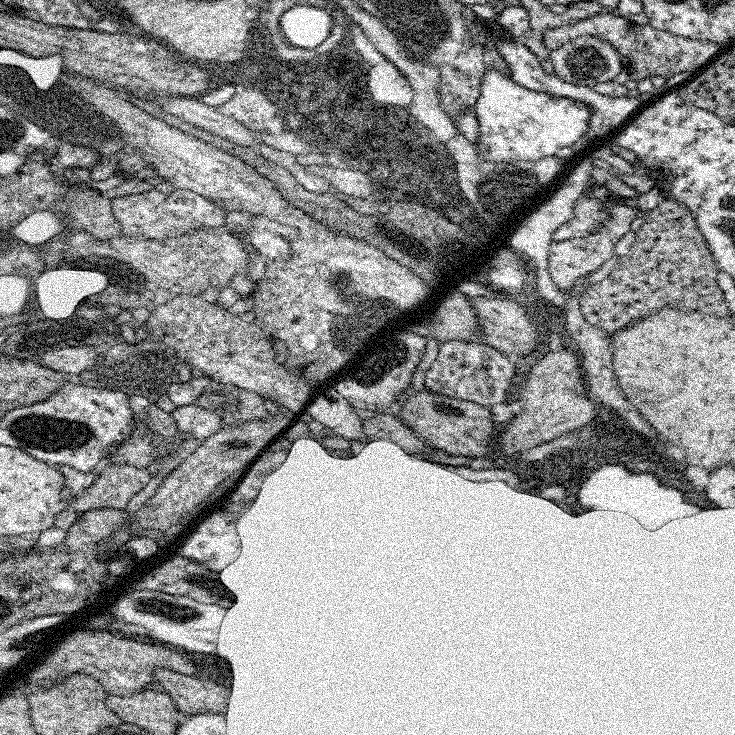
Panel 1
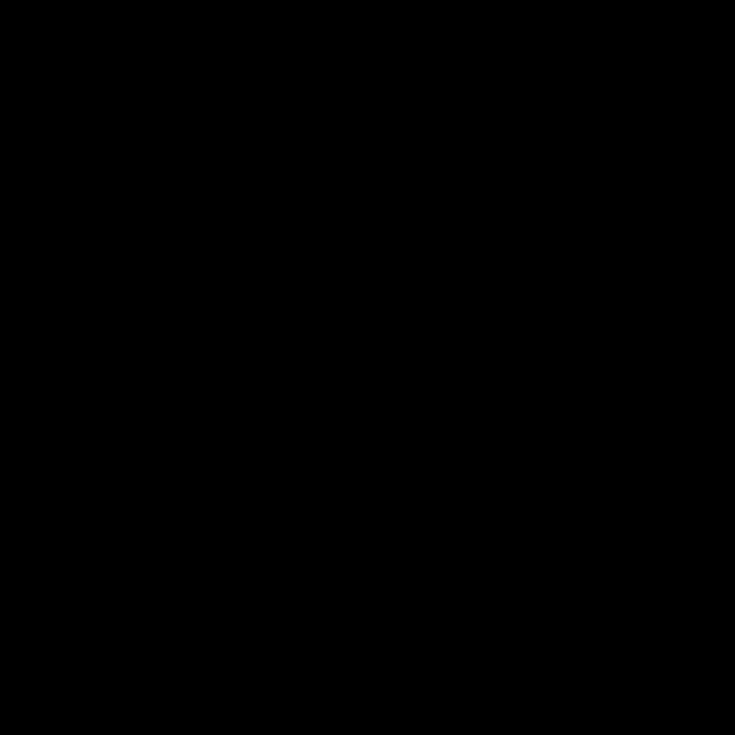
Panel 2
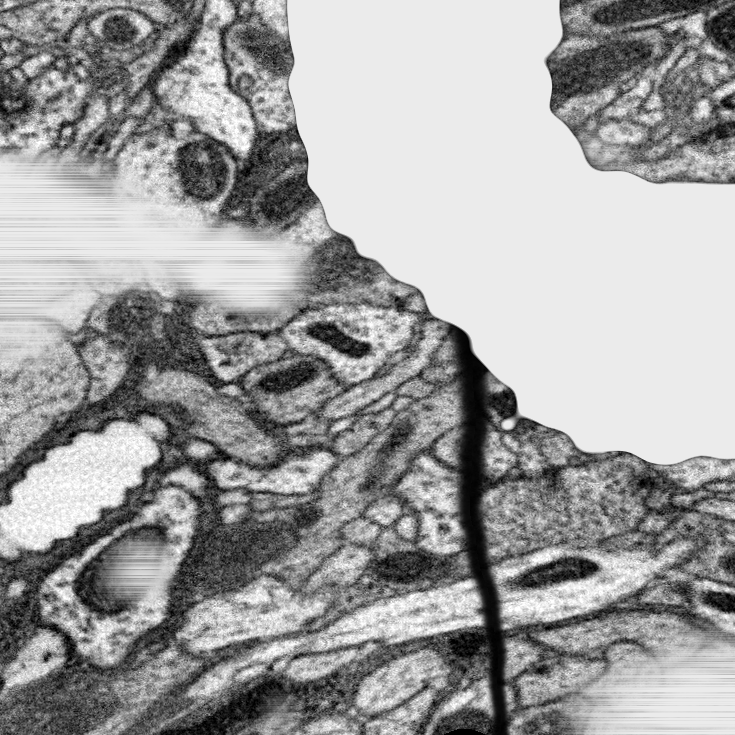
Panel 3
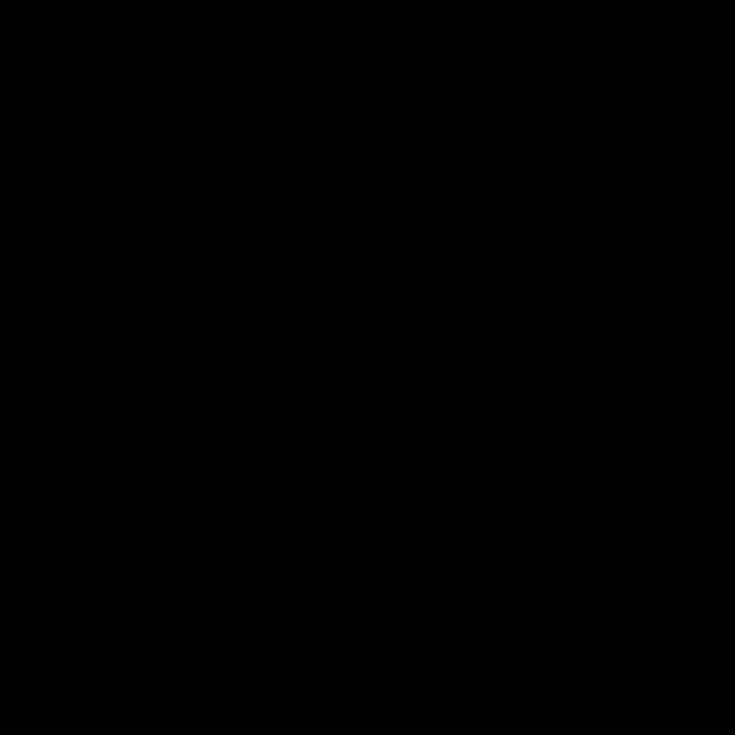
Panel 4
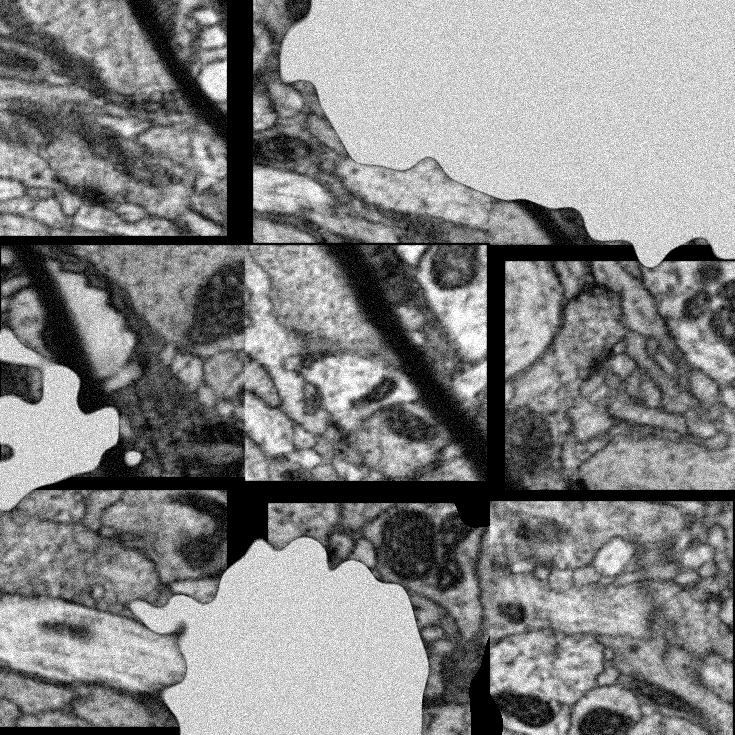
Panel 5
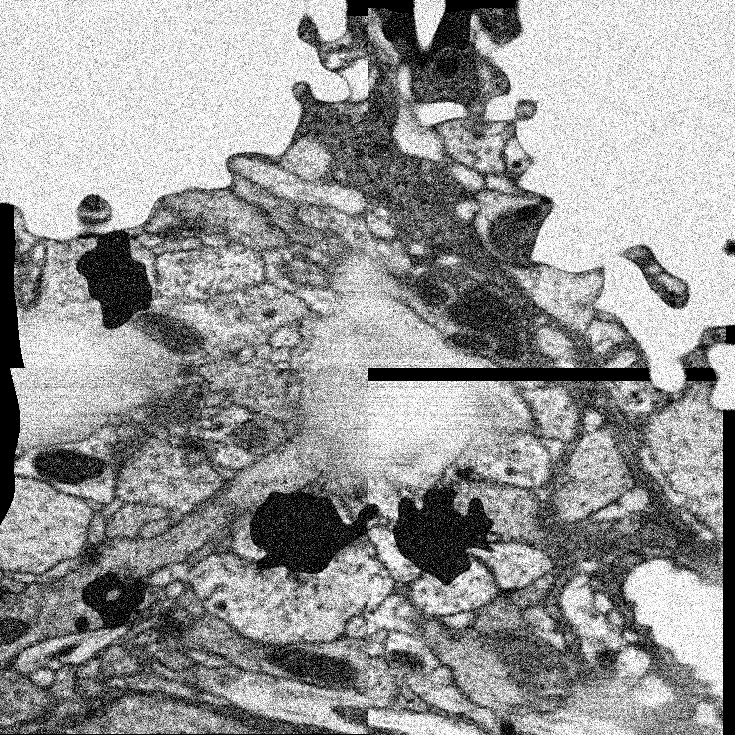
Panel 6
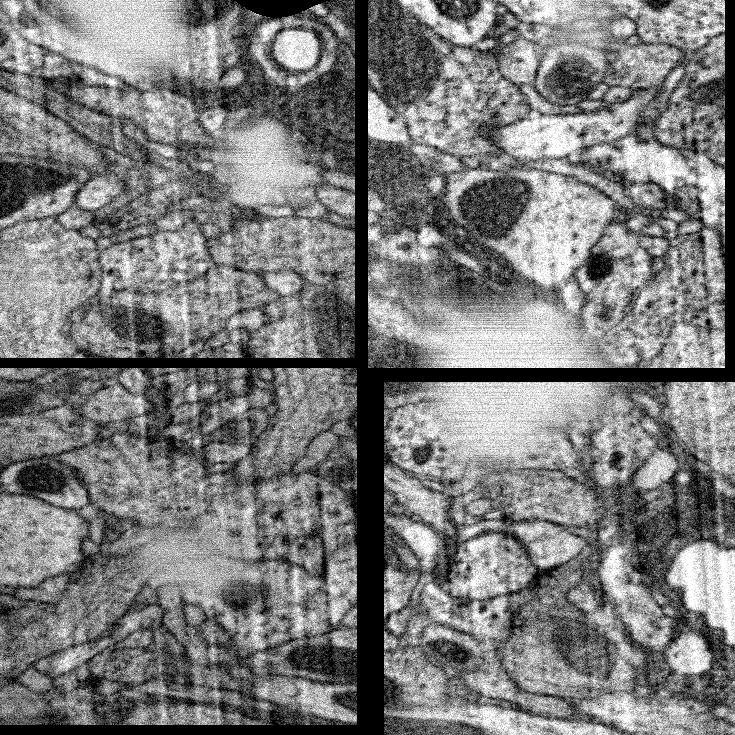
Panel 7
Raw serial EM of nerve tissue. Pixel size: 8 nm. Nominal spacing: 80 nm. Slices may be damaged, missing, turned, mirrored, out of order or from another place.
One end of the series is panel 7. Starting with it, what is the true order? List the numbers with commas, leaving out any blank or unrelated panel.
7, 6, 1, 3, 5

